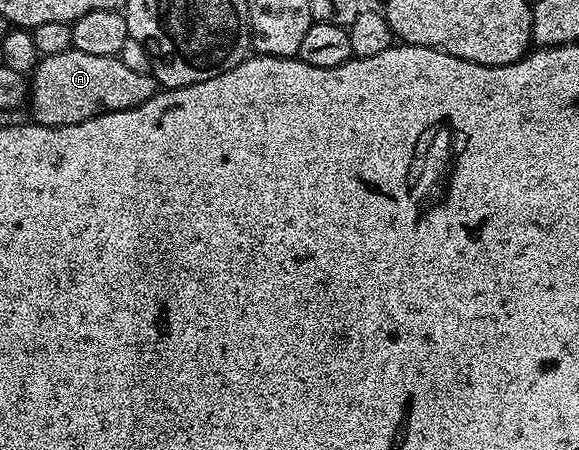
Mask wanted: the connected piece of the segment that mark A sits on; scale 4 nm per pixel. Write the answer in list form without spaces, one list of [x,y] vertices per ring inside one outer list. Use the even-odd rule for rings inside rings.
[[[73,48],[66,54],[43,57],[30,73],[30,91],[26,101],[32,107],[31,119],[37,124],[57,128],[63,124],[86,122],[104,112],[130,110],[158,91],[156,77],[151,71],[130,70],[119,56],[82,54]]]

